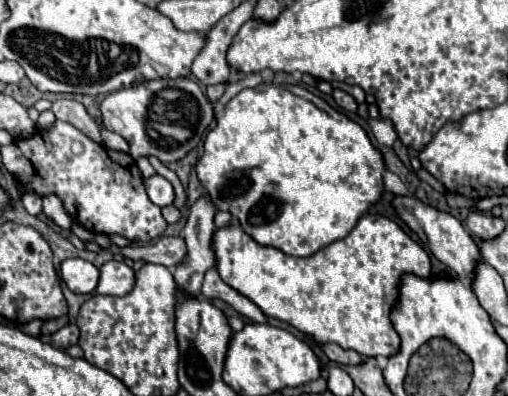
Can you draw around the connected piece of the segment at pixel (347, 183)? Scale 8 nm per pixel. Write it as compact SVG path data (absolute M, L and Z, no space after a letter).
M259 84L255 88L243 88L237 96L233 96L223 114L217 118L215 126L207 132L207 138L205 138L205 144L203 144L203 154L195 166L195 172L197 172L197 178L201 182L201 186L205 188L205 194L207 198L211 200L211 204L217 208L217 210L223 210L223 212L231 212L231 216L235 220L239 220L241 228L261 246L273 246L289 256L299 256L299 258L307 258L307 256L313 256L315 252L319 252L321 248L329 246L331 242L339 240L339 238L345 238L351 228L357 224L357 220L367 212L367 208L371 204L375 204L379 198L381 198L381 192L383 192L383 174L385 170L385 164L383 164L383 156L377 148L373 148L373 144L369 142L365 130L355 124L353 120L349 120L345 114L337 112L335 108L331 108L323 98L311 94L309 90L301 88L301 86L293 86L293 84Z

